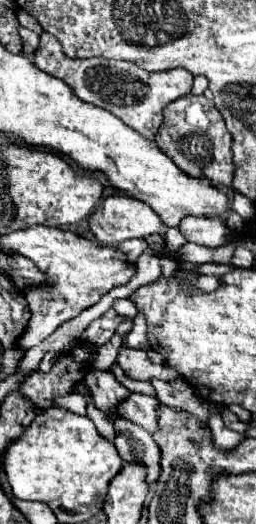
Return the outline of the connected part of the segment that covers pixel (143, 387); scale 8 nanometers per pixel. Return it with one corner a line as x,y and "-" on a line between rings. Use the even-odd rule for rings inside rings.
127,379
125,387
127,387
127,389
131,389
131,391
135,391
135,393
155,395
155,389
153,389
153,385
151,385
151,383
143,383
143,381
133,381
133,379
-
129,383
131,383
131,385
129,385

